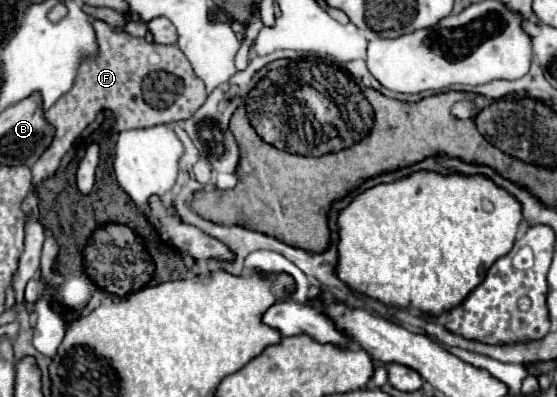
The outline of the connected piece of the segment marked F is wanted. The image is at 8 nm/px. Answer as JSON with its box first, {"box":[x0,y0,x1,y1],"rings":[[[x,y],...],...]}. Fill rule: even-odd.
{"box":[31,21,207,183],"rings":[[[93,21],[93,27],[97,31],[97,43],[99,43],[99,53],[95,59],[83,61],[79,67],[77,81],[69,93],[65,93],[51,109],[45,111],[45,121],[49,121],[55,127],[53,141],[49,149],[37,159],[37,163],[31,167],[33,171],[33,183],[41,183],[45,177],[51,177],[59,163],[61,157],[71,149],[73,141],[81,135],[81,131],[95,121],[99,111],[113,111],[115,117],[119,117],[119,123],[123,121],[123,129],[139,129],[139,127],[153,127],[161,123],[173,123],[173,121],[185,121],[189,119],[207,99],[207,91],[203,85],[203,95],[201,95],[201,79],[193,73],[187,57],[181,53],[177,45],[155,45],[147,43],[143,37],[133,37],[125,33],[123,29],[113,29],[111,25],[103,21]],[[149,71],[179,71],[179,77],[185,83],[183,95],[163,111],[151,109],[141,97],[141,85],[139,79]]]}

